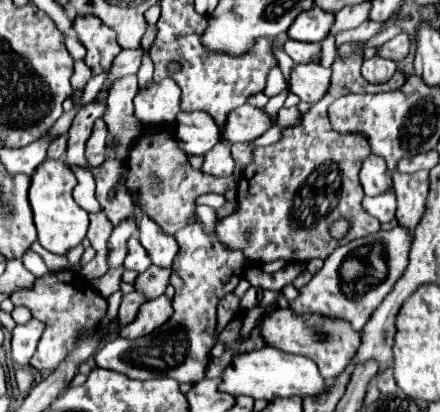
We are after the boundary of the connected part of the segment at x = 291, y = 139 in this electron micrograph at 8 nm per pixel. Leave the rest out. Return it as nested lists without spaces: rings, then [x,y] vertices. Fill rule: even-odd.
[[[349,30],[337,34],[335,48],[337,56],[331,66],[333,80],[329,94],[313,104],[307,112],[301,114],[297,126],[283,128],[279,142],[255,148],[253,158],[245,168],[247,190],[237,190],[237,210],[235,214],[219,220],[217,232],[229,248],[237,248],[245,254],[249,262],[271,262],[283,258],[287,262],[309,262],[313,258],[327,258],[343,238],[337,240],[329,234],[329,228],[335,220],[347,218],[351,230],[347,238],[359,238],[375,234],[379,222],[367,214],[363,208],[365,192],[357,178],[361,162],[369,156],[371,148],[363,134],[351,132],[341,134],[331,128],[327,106],[345,94],[375,94],[397,90],[405,84],[407,76],[397,72],[385,84],[369,84],[361,76],[361,66],[349,66],[349,56],[341,58],[339,48],[349,42]]]

